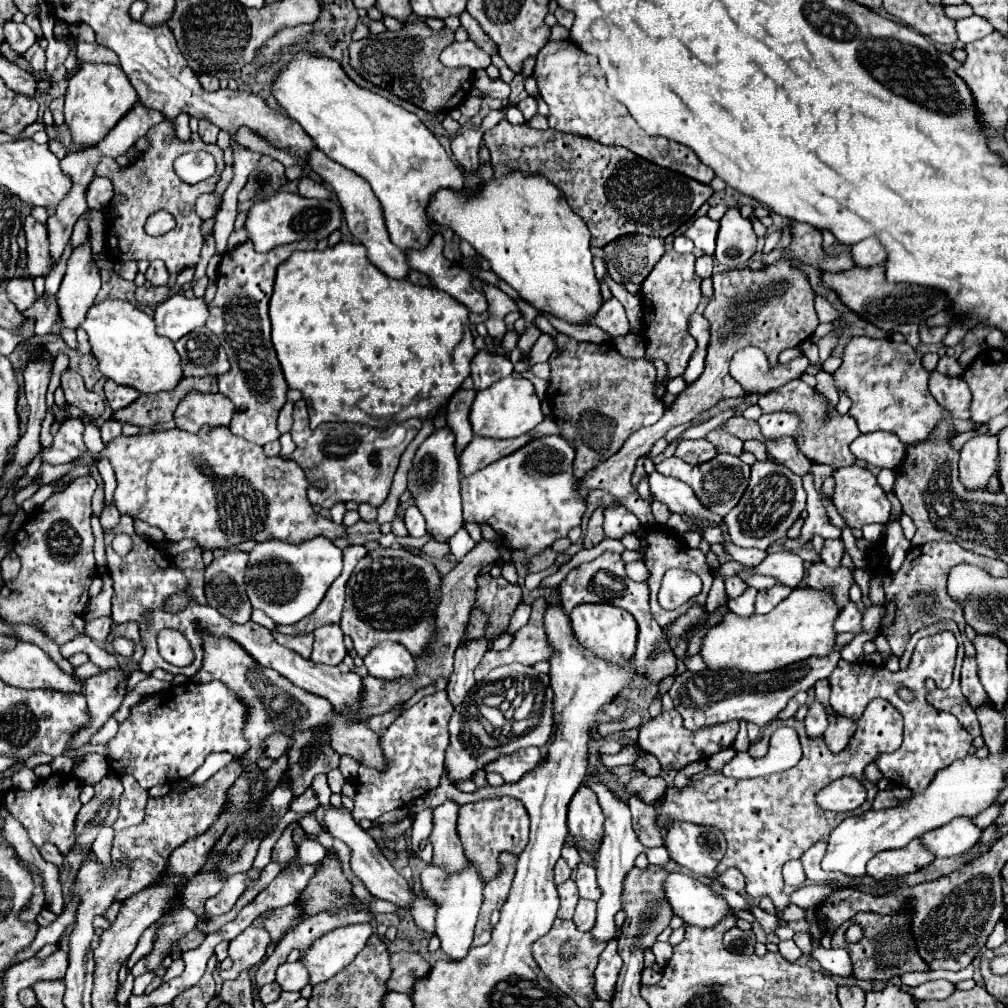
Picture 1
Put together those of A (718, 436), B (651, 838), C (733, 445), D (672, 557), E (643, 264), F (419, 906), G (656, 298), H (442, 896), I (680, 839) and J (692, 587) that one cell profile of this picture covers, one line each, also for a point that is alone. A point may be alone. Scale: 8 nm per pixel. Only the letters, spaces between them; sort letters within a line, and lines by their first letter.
A C
B
D
E
F
G
H
I
J

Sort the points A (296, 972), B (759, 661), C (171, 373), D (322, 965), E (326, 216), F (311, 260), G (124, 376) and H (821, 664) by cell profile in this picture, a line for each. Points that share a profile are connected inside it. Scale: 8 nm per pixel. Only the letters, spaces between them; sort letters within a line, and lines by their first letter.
A
B
C G
D
E
F
H

